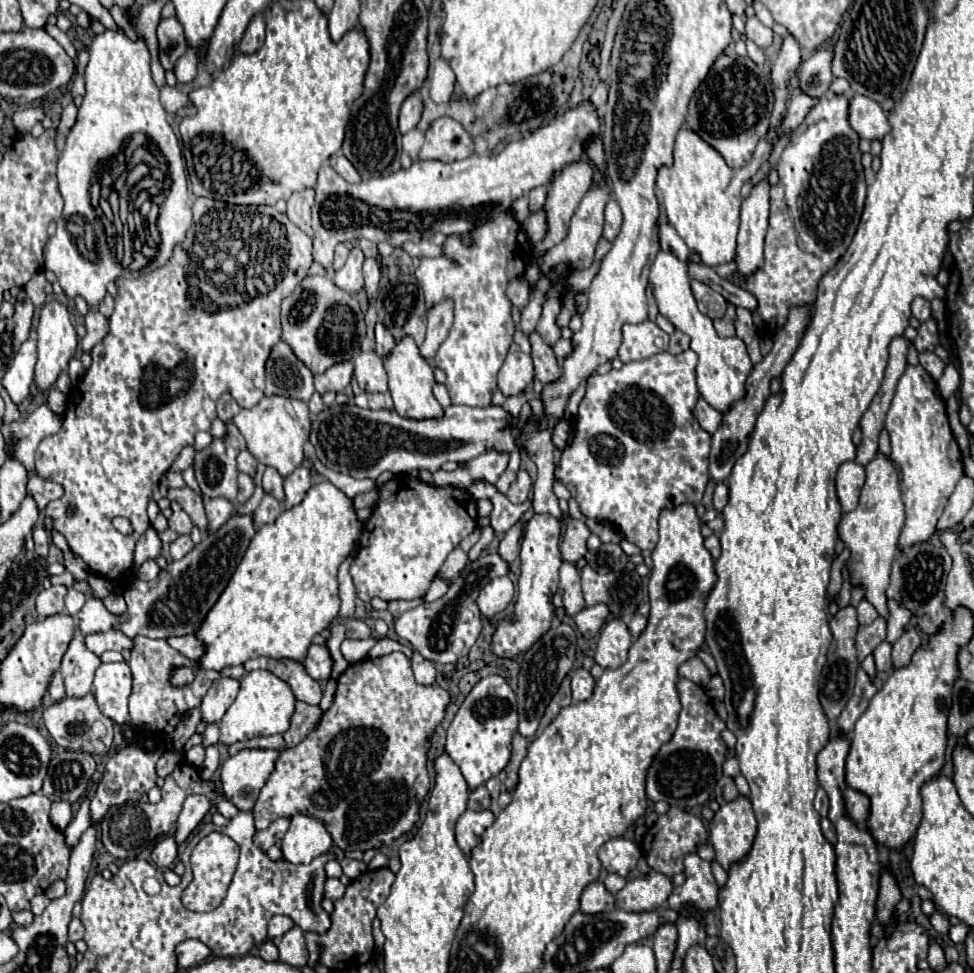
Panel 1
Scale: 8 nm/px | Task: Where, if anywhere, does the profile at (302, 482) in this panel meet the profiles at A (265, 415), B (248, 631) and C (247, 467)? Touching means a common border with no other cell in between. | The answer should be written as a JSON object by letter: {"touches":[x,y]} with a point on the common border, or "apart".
{"A":{"touches":[294,470]},"B":{"touches":[301,501]},"C":"apart"}

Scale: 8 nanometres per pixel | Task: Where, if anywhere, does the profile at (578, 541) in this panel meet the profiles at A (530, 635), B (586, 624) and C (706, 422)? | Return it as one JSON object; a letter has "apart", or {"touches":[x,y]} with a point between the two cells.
{"A":{"touches":[559,544]},"B":"apart","C":"apart"}

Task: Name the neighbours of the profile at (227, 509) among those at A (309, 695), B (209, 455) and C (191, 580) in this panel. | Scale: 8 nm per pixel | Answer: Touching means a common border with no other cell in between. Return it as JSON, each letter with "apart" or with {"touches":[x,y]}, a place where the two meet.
{"A":"apart","B":{"touches":[220,496]},"C":{"touches":[222,524]}}

